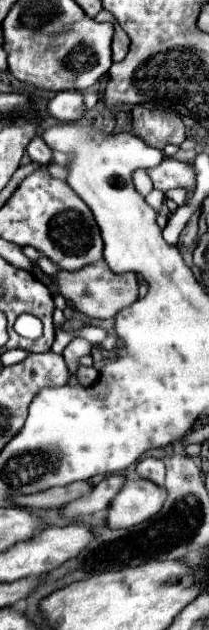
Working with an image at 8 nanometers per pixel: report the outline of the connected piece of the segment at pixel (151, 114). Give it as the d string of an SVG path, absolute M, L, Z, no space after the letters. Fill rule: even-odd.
M137 105L133 109L133 135L141 137L147 145L163 149L169 143L181 145L185 141L185 125L175 113L147 109Z

